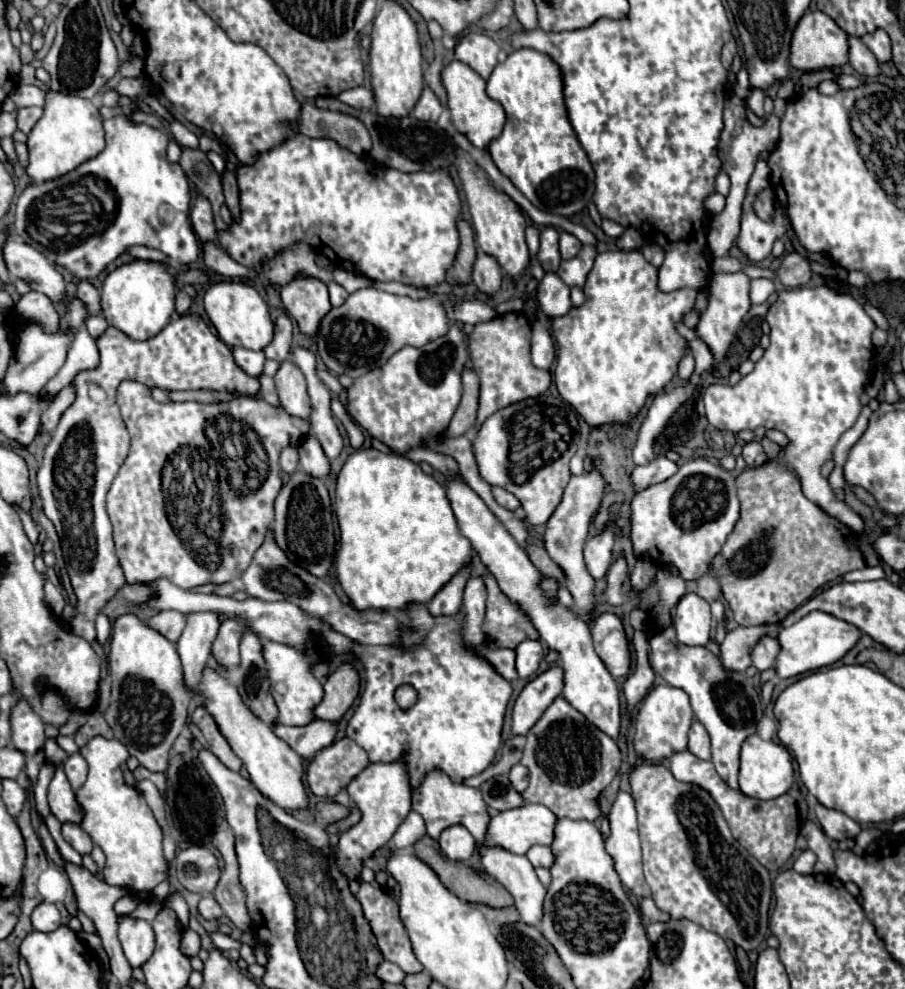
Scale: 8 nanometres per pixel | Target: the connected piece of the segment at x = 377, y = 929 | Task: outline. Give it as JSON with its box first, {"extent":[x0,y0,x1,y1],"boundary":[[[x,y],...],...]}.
{"extent":[356,883,422,973],"boundary":[[[360,883],[360,891],[356,895],[362,903],[362,909],[364,909],[364,915],[366,919],[370,921],[370,927],[378,939],[378,947],[384,955],[386,961],[392,961],[396,963],[404,973],[420,973],[422,971],[422,965],[420,961],[416,959],[416,955],[412,953],[412,945],[408,941],[408,935],[406,935],[406,929],[400,921],[400,915],[398,915],[398,909],[396,909],[396,901],[390,899],[390,895],[382,889],[382,887],[374,887],[370,883]]]}

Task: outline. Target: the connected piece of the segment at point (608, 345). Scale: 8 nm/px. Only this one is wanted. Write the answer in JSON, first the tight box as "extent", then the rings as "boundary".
{"extent":[552,251,698,429],"boundary":[[[640,251],[598,253],[584,283],[586,301],[580,307],[572,307],[566,315],[552,319],[552,335],[558,343],[558,361],[554,369],[556,389],[594,429],[610,423],[628,425],[644,407],[646,397],[662,391],[676,375],[686,341],[676,333],[674,325],[682,321],[684,313],[692,311],[698,291],[682,287],[672,293],[662,293],[656,283],[658,269],[650,265]]]}

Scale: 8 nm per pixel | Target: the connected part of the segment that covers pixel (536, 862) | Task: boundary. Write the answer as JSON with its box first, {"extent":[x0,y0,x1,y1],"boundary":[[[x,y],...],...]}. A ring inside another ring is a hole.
{"extent":[526,845,554,869],"boundary":[[[534,845],[534,847],[530,847],[526,857],[530,859],[530,863],[534,867],[550,869],[554,865],[554,853],[552,853],[552,849],[548,845]]]}

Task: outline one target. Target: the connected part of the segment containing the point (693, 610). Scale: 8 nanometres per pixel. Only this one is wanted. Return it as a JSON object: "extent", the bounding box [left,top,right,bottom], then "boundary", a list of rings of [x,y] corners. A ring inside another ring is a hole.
{"extent":[672,593,710,645],"boundary":[[[686,593],[672,619],[678,641],[684,645],[706,645],[710,641],[710,605],[696,593]]]}

